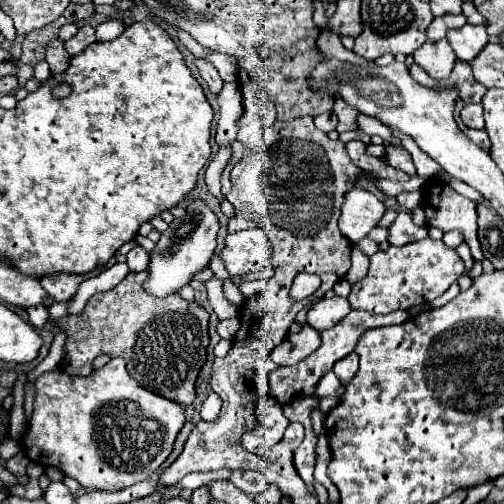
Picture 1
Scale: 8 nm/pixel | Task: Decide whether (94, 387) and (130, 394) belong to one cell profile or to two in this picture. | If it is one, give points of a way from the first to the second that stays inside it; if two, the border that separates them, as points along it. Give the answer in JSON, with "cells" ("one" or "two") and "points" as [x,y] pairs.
{"cells":"one","points":[[112,390]]}

